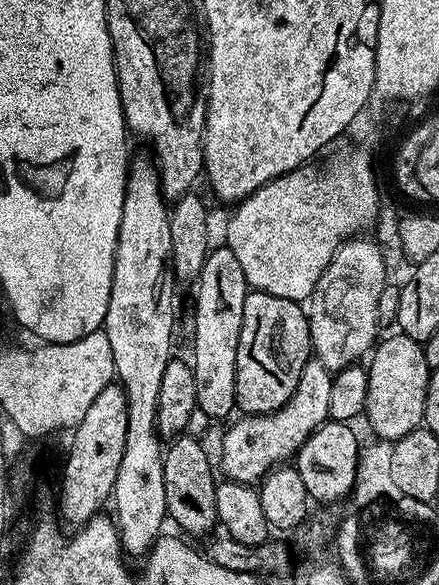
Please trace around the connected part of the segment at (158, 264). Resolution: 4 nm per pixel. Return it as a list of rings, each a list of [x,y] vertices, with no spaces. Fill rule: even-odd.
[[[133,157],[128,163],[128,179],[124,189],[122,220],[118,228],[116,255],[114,256],[114,276],[110,284],[110,304],[102,330],[110,340],[114,358],[115,377],[124,387],[128,401],[126,416],[126,448],[122,452],[122,464],[118,467],[118,480],[112,489],[111,501],[116,502],[114,521],[120,532],[120,547],[125,555],[147,555],[161,537],[160,530],[168,518],[166,508],[166,484],[162,484],[164,455],[162,439],[157,433],[156,413],[158,412],[158,392],[161,391],[162,374],[167,362],[173,357],[172,329],[176,326],[176,273],[170,269],[172,264],[172,245],[170,244],[169,203],[160,187],[160,171],[153,159]]]

